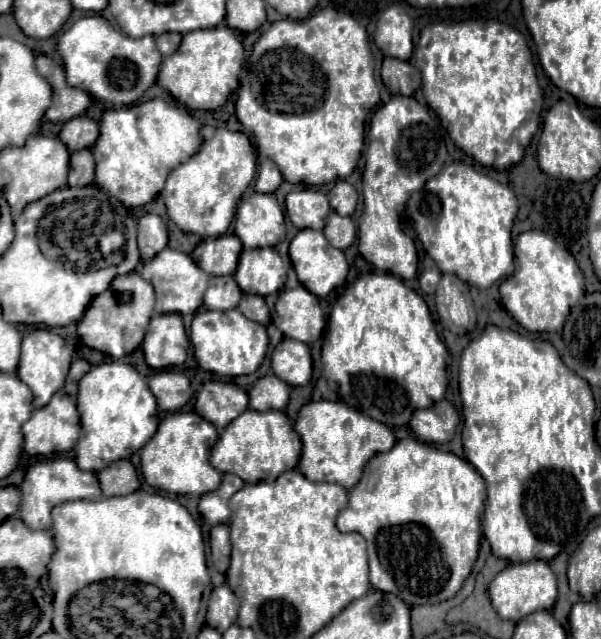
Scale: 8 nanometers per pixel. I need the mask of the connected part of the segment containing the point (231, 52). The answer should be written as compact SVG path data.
M216 26L216 28L206 28L206 30L194 30L182 38L180 48L172 56L164 58L160 74L158 74L158 84L164 90L168 90L178 102L186 104L192 110L218 110L220 106L226 104L228 96L238 88L242 62L244 62L244 48L242 48L238 34L232 28Z

